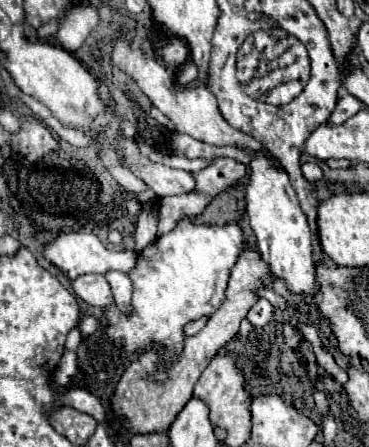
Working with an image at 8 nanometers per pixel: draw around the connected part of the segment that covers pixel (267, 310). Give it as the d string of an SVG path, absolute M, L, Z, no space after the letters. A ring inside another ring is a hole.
M258 299L252 309L248 311L248 321L254 325L254 327L262 327L262 325L268 325L272 319L274 319L274 309L272 305L266 301L266 299Z

